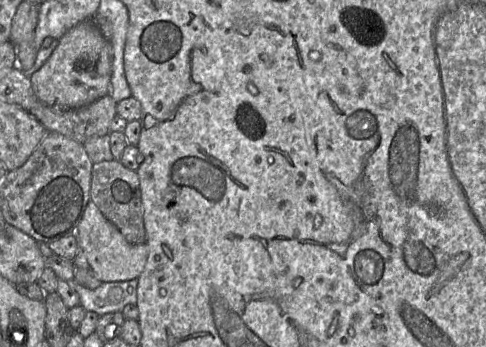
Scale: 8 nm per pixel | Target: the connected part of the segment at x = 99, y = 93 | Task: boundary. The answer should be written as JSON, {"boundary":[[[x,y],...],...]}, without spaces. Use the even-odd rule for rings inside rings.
{"boundary":[[[94,20],[78,23],[58,41],[56,49],[43,64],[31,74],[30,80],[36,97],[46,105],[76,109],[110,95],[112,74],[112,46]]]}

